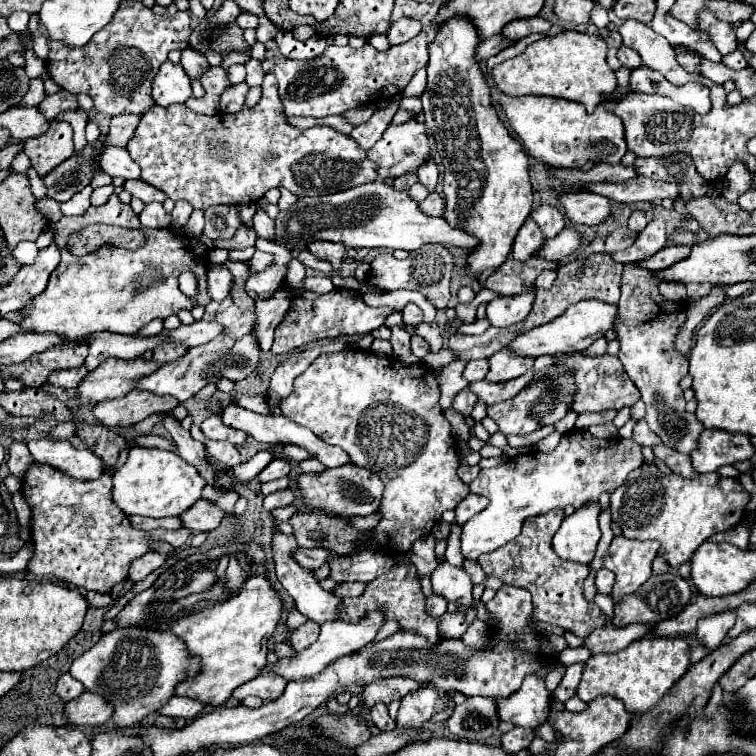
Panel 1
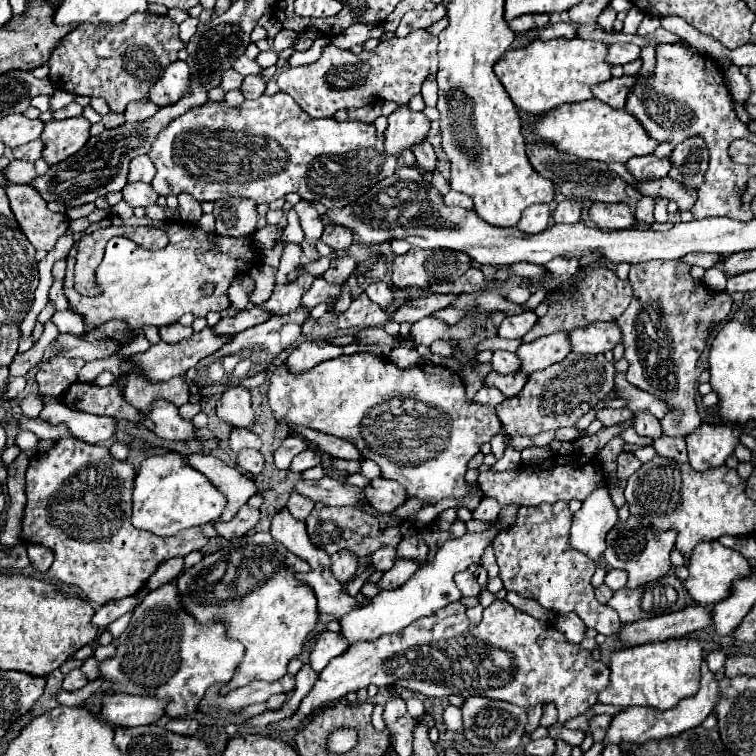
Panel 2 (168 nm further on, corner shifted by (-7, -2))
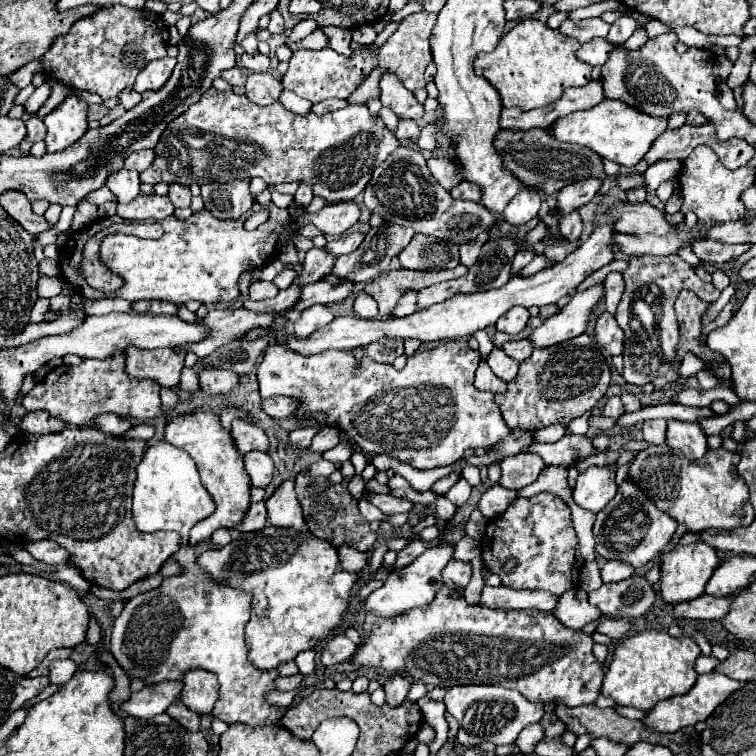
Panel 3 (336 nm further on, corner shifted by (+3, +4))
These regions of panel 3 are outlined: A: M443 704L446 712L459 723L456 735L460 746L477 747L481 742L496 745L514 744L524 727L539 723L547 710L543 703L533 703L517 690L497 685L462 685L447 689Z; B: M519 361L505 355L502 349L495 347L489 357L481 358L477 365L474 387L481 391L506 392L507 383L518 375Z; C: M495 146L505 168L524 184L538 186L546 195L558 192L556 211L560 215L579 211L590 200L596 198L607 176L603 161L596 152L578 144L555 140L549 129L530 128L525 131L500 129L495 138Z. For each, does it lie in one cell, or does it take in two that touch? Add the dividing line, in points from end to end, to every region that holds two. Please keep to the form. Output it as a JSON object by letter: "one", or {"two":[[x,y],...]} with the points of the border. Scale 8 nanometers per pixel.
{"A":"one","B":{"two":[[487,359],[488,367],[506,383]]},"C":{"two":[[601,183],[596,178],[583,178],[568,183],[558,192]]}}

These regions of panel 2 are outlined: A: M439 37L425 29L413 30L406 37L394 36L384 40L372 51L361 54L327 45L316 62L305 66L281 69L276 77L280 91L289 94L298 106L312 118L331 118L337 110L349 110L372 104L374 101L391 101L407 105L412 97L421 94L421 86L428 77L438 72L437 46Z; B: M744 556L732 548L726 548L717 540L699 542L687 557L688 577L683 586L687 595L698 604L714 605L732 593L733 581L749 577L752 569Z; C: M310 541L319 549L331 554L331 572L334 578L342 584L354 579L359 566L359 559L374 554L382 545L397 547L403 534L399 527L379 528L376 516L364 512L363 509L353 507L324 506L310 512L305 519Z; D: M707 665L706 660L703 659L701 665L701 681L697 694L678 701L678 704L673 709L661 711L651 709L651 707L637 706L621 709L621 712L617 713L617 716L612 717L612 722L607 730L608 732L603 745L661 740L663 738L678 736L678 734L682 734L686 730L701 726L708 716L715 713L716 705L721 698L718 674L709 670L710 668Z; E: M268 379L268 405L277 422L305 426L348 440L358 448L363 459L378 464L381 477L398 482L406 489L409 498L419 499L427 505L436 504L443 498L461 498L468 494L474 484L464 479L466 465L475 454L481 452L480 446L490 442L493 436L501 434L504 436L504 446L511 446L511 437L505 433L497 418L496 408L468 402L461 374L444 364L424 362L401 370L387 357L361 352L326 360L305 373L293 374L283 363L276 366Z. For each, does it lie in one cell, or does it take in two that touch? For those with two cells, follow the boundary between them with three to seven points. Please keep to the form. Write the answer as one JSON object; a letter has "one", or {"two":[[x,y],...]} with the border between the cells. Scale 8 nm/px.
{"A":"one","B":"one","C":{"two":[[331,555],[339,549],[349,549],[359,557]]},"D":"one","E":"one"}

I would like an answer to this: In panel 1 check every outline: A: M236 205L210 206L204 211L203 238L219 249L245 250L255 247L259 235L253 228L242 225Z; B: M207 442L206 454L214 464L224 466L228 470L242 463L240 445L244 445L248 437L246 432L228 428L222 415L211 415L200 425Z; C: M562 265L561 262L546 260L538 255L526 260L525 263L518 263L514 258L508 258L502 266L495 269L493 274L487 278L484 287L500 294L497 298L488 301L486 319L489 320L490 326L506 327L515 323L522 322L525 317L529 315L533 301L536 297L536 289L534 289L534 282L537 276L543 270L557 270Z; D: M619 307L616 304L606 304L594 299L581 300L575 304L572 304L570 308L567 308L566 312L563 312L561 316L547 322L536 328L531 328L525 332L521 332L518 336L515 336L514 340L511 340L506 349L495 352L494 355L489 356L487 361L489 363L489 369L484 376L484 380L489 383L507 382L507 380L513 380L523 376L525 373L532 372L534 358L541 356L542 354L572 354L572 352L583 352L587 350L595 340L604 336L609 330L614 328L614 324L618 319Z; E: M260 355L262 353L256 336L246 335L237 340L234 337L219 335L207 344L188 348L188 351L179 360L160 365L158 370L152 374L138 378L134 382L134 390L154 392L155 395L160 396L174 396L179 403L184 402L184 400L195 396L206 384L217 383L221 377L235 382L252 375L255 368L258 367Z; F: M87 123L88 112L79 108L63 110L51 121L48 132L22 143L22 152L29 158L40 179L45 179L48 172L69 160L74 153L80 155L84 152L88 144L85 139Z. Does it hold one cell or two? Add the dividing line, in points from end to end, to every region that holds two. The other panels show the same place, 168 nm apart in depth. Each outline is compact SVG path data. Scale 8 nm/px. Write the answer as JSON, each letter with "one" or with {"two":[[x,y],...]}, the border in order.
{"A":{"two":[[242,225],[231,237],[212,241]]},"B":{"two":[[210,441],[223,440],[238,446]]},"C":{"two":[[533,289],[513,295],[500,295]]},"D":{"two":[[506,349],[508,348],[520,355],[529,355],[533,359]]},"E":"one","F":{"two":[[55,120],[63,120],[72,129],[74,152]]}}

